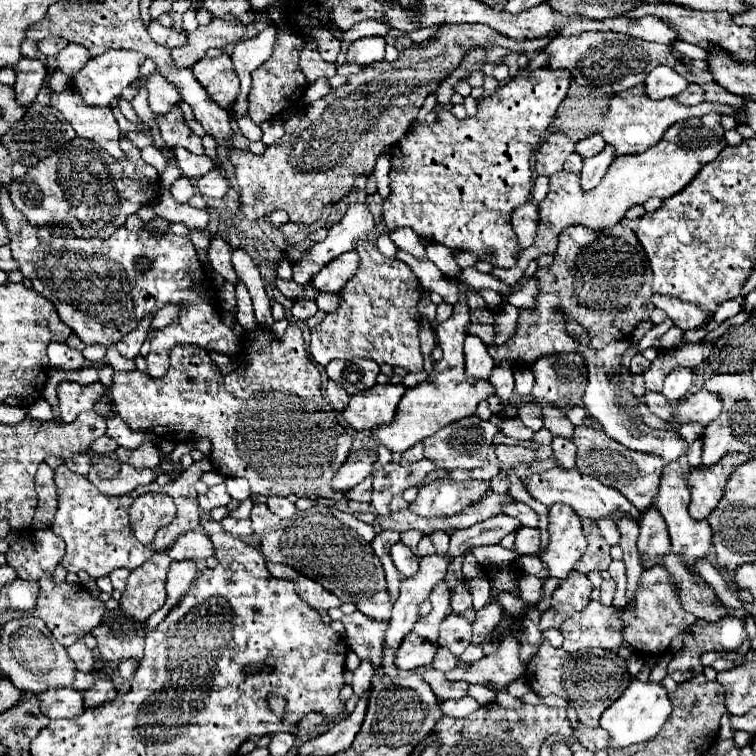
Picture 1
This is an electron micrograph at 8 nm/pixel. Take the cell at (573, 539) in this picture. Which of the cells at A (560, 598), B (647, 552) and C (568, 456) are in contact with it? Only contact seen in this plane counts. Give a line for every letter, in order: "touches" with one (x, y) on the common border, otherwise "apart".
A: touches (568, 574)
B: apart
C: apart

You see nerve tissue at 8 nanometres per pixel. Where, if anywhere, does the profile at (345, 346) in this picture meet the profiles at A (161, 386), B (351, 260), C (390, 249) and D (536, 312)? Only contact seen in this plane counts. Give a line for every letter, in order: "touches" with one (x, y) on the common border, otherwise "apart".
A: touches (311, 357)
B: touches (356, 269)
C: touches (381, 253)
D: apart

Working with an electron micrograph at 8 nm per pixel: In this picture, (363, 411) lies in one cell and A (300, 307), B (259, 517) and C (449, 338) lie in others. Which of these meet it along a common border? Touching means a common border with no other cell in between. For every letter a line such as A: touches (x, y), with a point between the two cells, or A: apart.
A: apart
B: apart
C: touches (394, 414)

